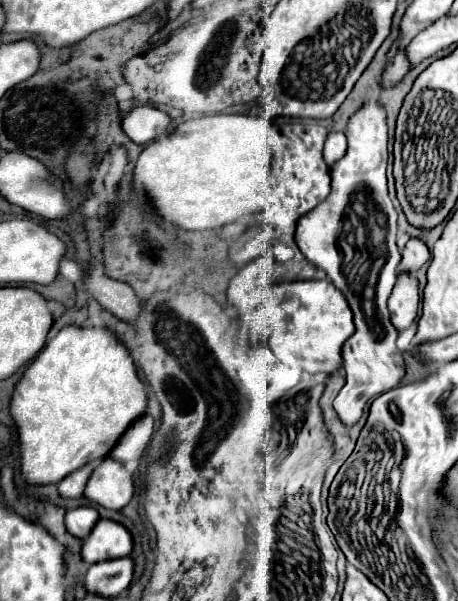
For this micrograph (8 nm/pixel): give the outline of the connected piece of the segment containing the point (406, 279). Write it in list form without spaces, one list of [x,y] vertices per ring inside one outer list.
[[[402,271],[396,277],[394,291],[388,299],[388,309],[392,313],[392,323],[398,331],[406,329],[414,323],[418,313],[420,293],[418,293],[418,277],[412,271]]]

